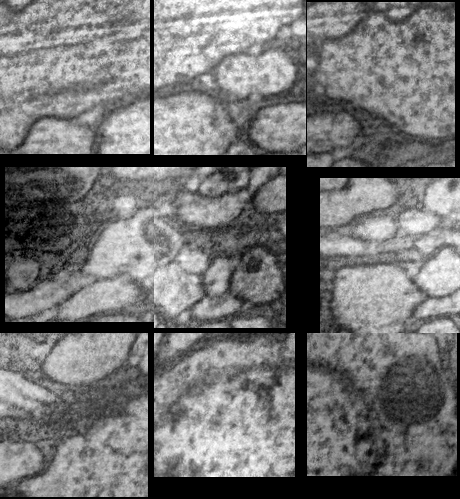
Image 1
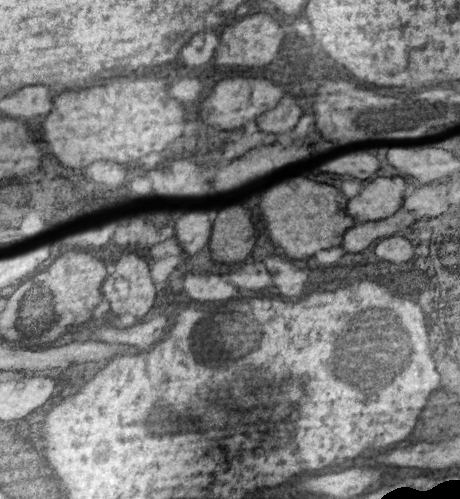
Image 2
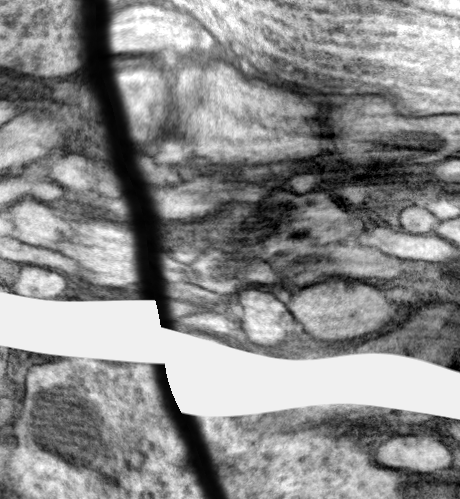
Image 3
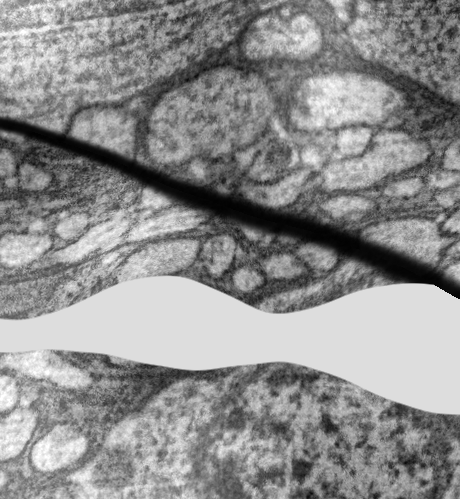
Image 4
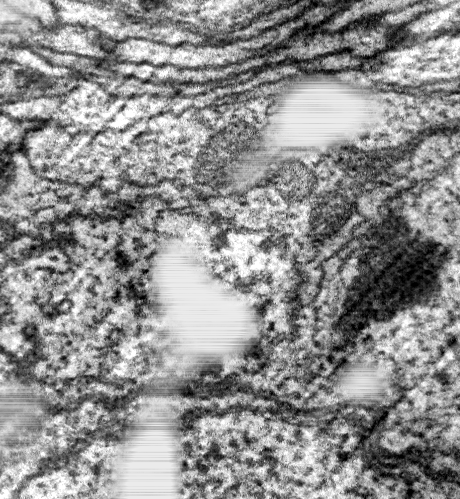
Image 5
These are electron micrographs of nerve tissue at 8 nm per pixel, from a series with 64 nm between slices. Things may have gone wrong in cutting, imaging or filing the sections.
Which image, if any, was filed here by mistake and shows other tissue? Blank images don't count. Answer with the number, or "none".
5

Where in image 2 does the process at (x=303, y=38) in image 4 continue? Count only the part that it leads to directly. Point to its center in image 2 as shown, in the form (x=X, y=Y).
(x=254, y=40)

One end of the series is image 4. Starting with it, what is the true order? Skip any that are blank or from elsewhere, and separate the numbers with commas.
4, 1, 3, 2

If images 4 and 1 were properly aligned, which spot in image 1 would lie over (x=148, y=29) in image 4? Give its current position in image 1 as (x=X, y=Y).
(x=114, y=46)

